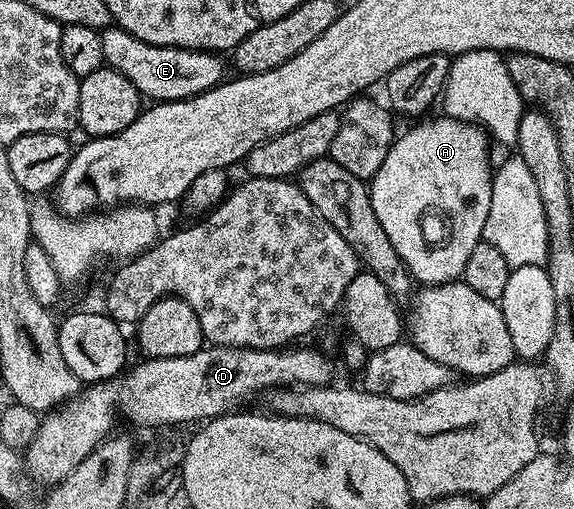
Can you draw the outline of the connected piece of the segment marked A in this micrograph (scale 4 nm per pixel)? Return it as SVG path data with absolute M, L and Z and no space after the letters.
M438 116L438 118L431 119L430 122L423 122L419 126L413 127L406 134L398 133L390 145L386 159L383 160L383 164L379 165L379 170L368 183L371 208L375 208L375 216L379 216L379 224L383 224L383 232L387 232L387 240L391 240L391 248L395 248L395 252L399 252L414 283L421 286L438 286L444 282L456 282L464 275L467 260L470 258L475 244L482 242L483 226L487 221L488 212L491 211L492 182L495 170L492 165L489 167L489 146L491 147L490 139L480 125Z

